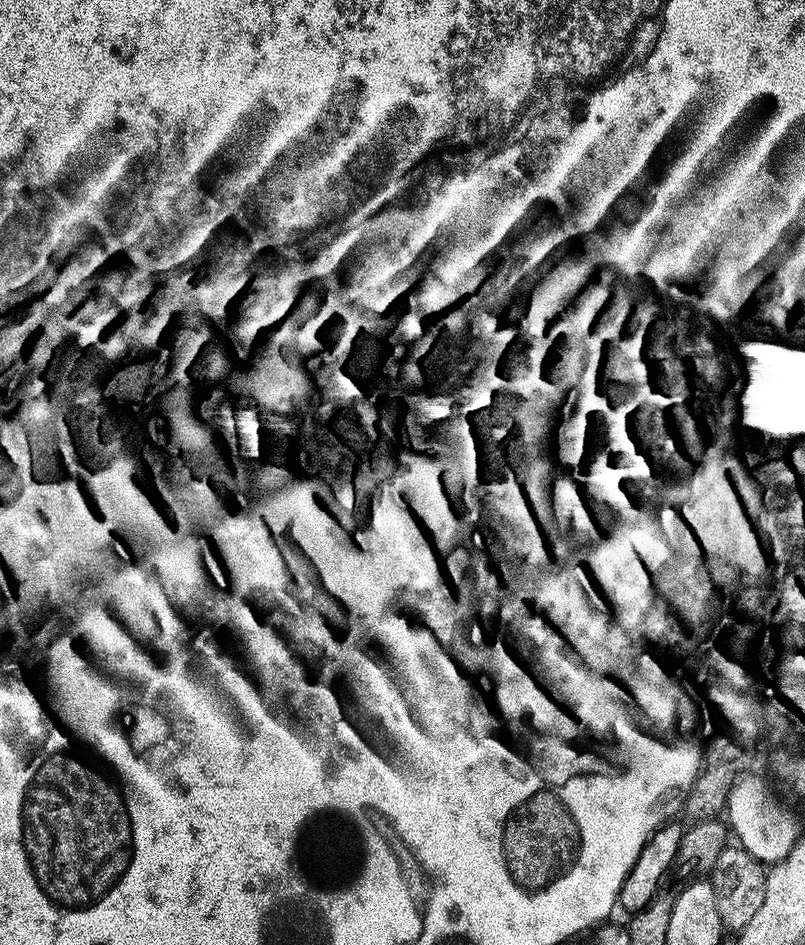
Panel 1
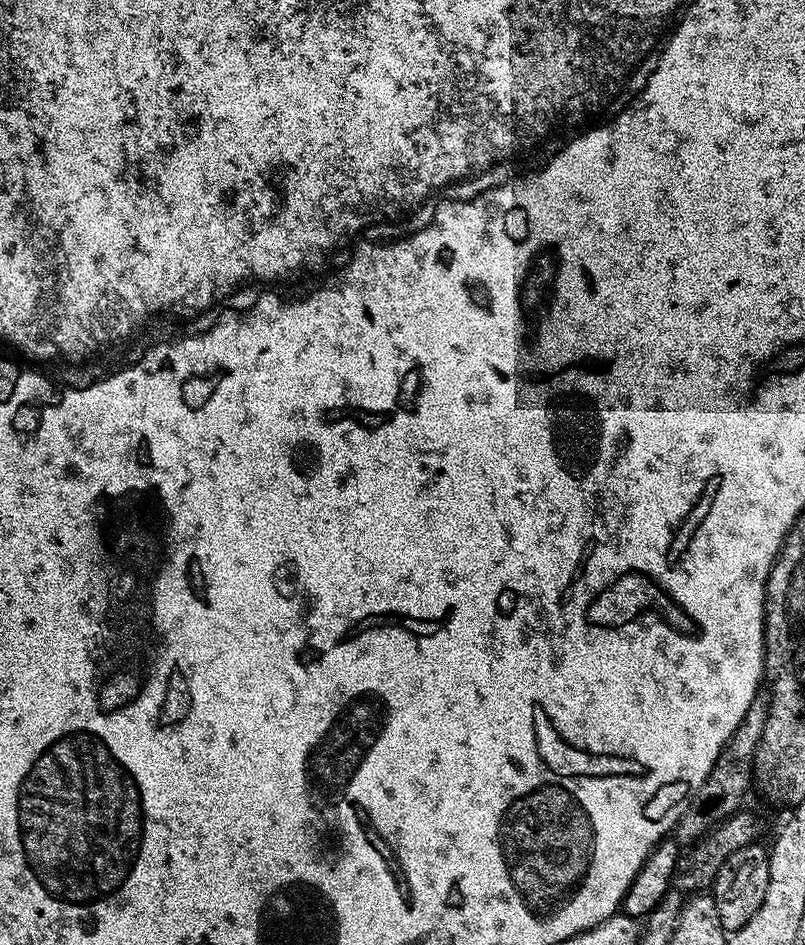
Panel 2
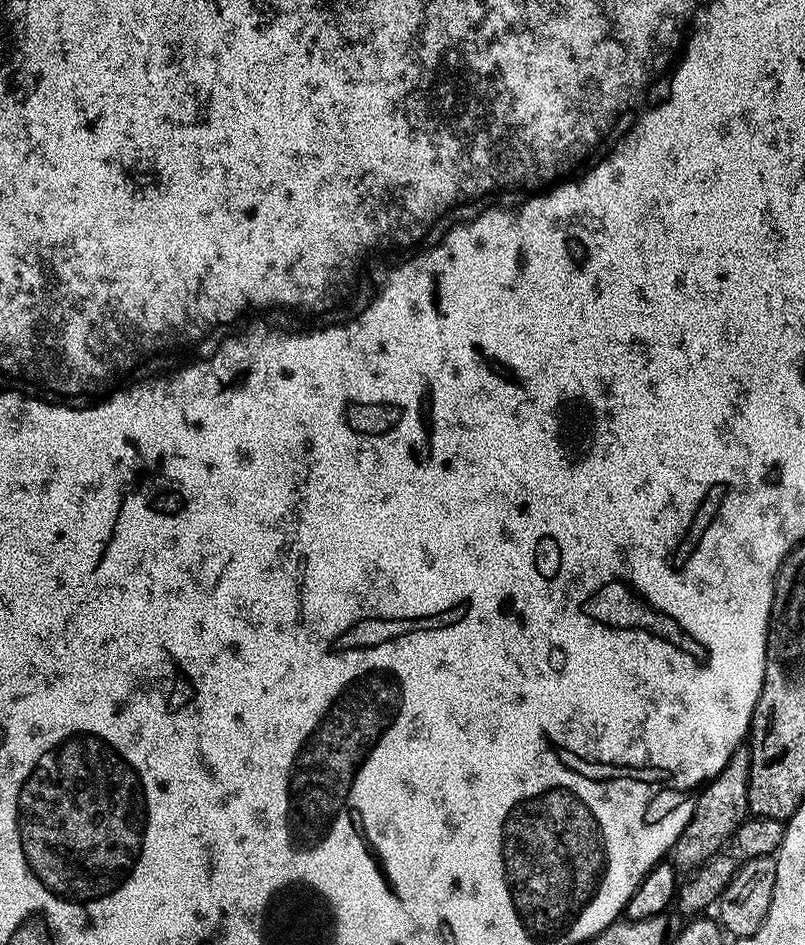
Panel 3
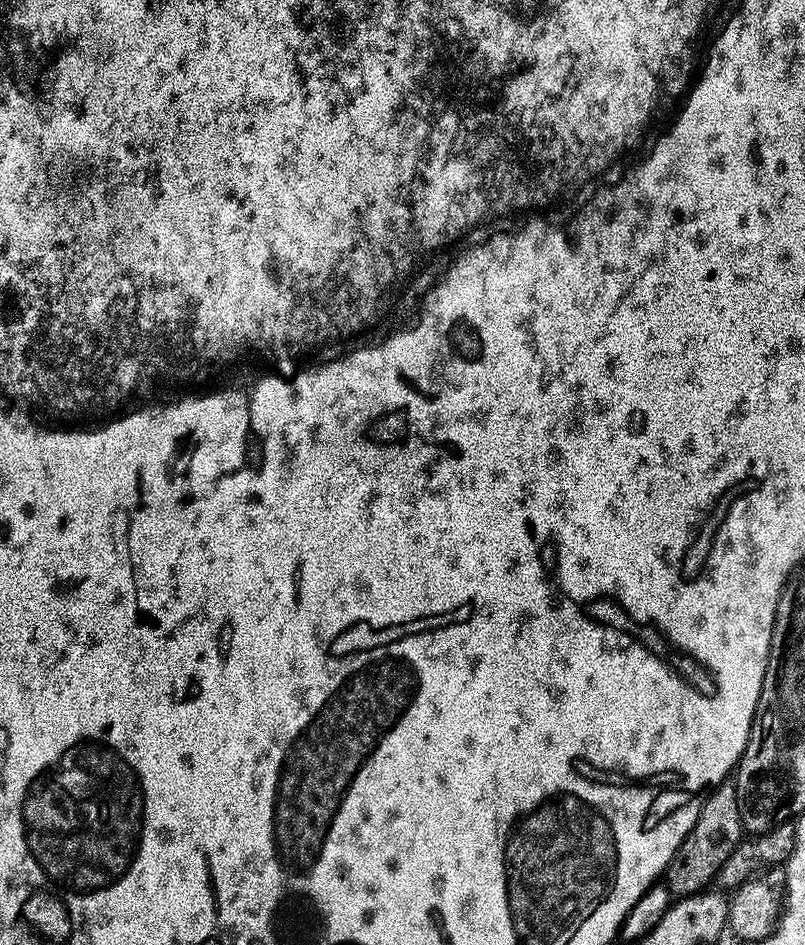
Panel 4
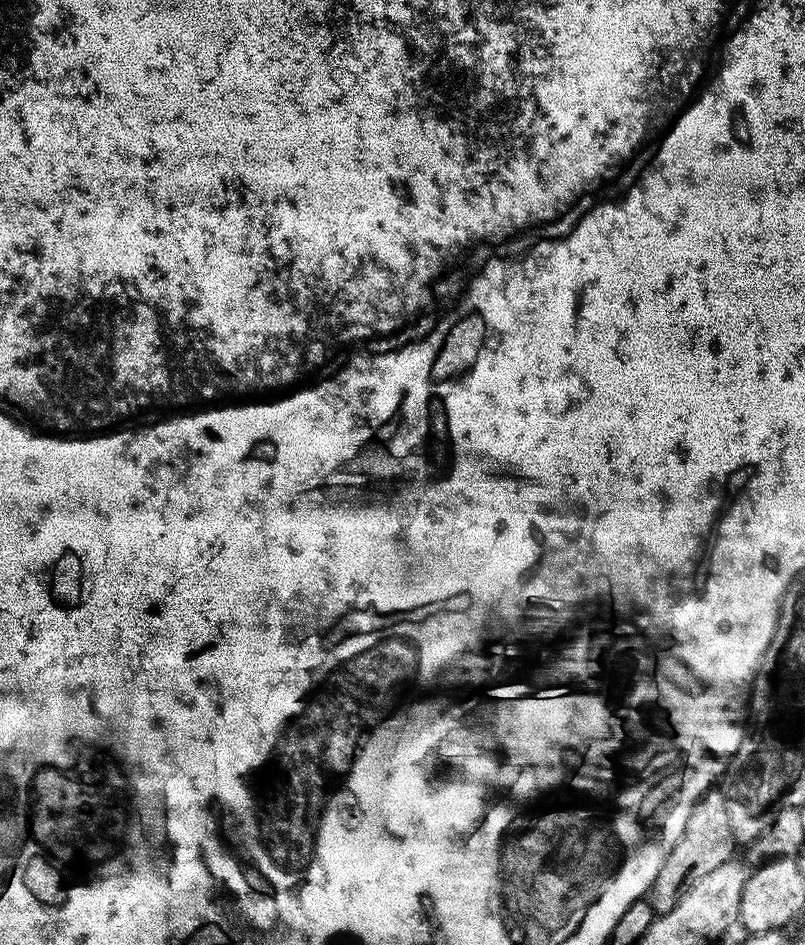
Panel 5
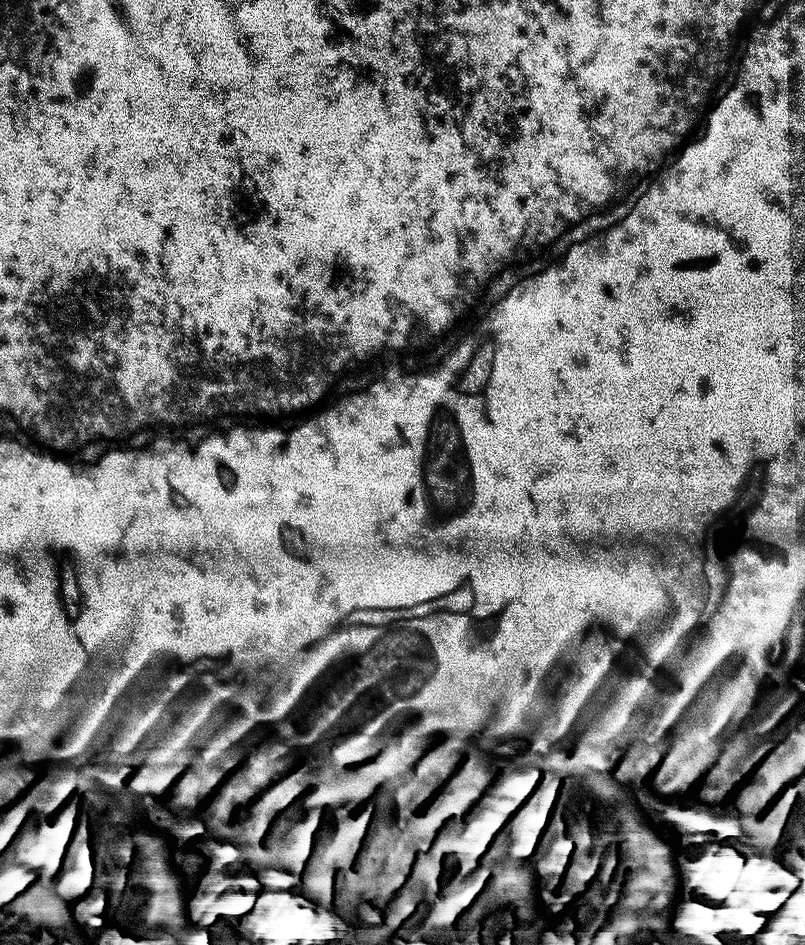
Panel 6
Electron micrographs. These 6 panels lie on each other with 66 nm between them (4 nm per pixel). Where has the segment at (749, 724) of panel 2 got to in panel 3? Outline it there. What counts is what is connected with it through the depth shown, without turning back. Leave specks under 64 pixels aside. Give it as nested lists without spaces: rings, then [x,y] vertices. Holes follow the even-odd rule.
[[[744,748],[733,752],[719,775],[709,781],[697,795],[695,810],[684,835],[680,836],[672,851],[672,864],[677,871],[692,872],[713,853],[723,849],[727,839],[736,832],[737,826],[743,823],[738,814],[747,807],[747,790],[751,753]]]

